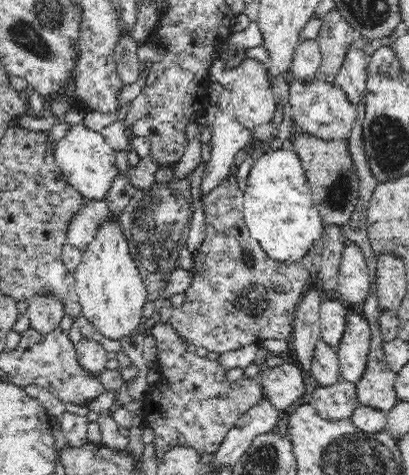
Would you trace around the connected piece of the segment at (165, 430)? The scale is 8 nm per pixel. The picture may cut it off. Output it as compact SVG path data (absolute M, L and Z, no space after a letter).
M158 321L151 327L150 335L155 339L157 346L155 365L162 378L155 387L150 387L148 390L141 416L144 418L143 424L149 425L155 432L153 445L156 449L156 459L161 459L167 453L167 449L175 446L193 448L199 455L214 454L237 421L261 401L263 393L258 378L243 377L236 382L228 381L225 378L226 369L223 365L217 360L197 356L196 345L179 336L169 321L166 323Z

